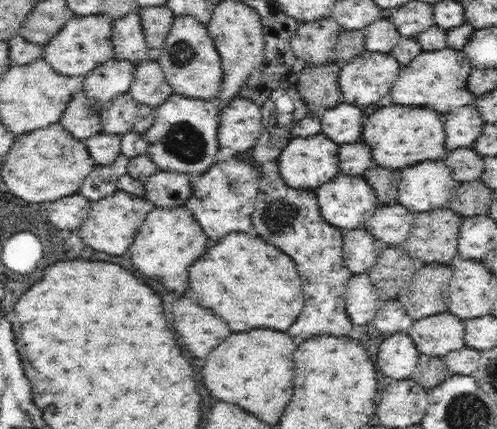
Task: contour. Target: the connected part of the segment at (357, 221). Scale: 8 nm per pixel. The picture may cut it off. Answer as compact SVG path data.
M346 174L321 184L316 189L316 198L324 222L338 228L364 228L366 220L379 207L372 187L362 178Z

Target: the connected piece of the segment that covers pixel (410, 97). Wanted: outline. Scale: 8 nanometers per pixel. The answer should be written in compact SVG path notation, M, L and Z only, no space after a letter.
M450 48L436 50L435 52L422 52L418 58L414 58L412 64L406 68L401 67L400 76L392 86L392 102L404 104L404 106L426 106L434 108L436 112L450 112L450 108L460 108L466 104L472 104L476 98L468 89L467 83L472 67L463 52L456 52Z

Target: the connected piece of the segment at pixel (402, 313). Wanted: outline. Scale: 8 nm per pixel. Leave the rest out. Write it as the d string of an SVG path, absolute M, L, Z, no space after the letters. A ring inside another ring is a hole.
M383 299L372 320L375 328L385 335L407 332L414 319L407 308L402 307L398 299Z

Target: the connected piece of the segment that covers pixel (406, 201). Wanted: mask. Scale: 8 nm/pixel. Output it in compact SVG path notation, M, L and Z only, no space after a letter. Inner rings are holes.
M426 160L402 170L398 202L414 214L446 209L459 183L442 160Z

